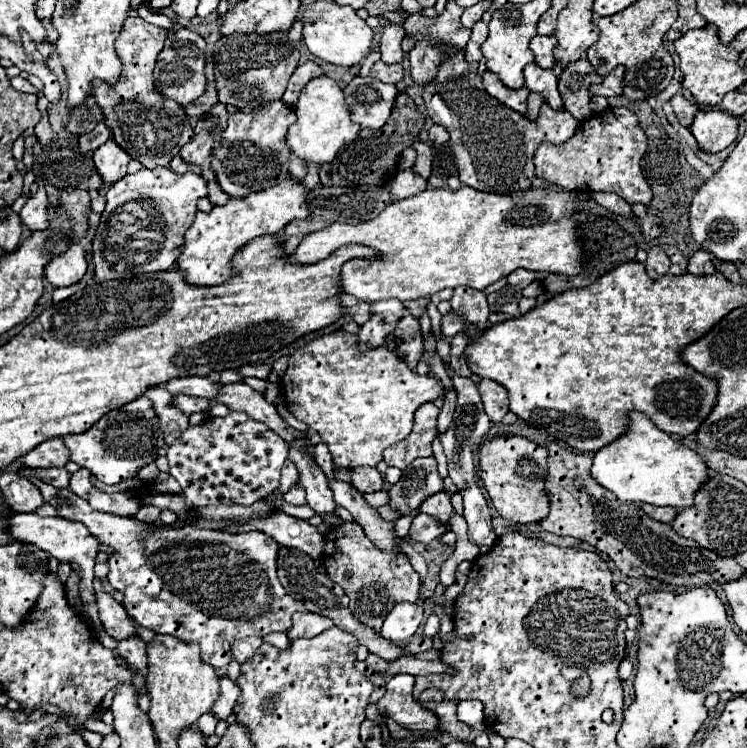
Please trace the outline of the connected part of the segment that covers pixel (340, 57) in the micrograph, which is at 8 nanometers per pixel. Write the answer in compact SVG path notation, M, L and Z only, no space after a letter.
M317 1L303 11L303 41L307 49L333 65L359 65L373 49L373 29L351 9L339 7L333 1Z

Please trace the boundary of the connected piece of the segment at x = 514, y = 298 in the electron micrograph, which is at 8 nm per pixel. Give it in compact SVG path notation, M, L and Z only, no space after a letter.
M505 285L497 293L487 295L487 301L491 305L491 311L503 311L511 317L519 317L519 299L521 299L521 287L517 285Z

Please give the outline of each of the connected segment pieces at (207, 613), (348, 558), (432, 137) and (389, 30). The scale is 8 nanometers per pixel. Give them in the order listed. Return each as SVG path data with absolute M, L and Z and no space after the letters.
M23 473L29 481L33 481L45 503L53 505L61 517L71 521L83 521L89 533L101 543L113 549L109 553L107 565L109 565L109 583L115 591L123 595L123 605L131 613L131 617L159 633L159 635L173 635L181 641L199 643L201 645L201 657L205 663L215 667L215 673L219 677L227 675L227 665L233 661L231 643L235 639L243 637L263 637L273 631L289 631L291 629L291 617L297 611L305 611L305 605L301 601L295 601L287 595L283 585L277 579L277 553L279 545L259 531L247 531L247 533L219 533L211 529L197 529L193 525L183 527L151 527L149 523L141 523L133 517L119 517L113 513L103 513L91 509L85 499L71 493L69 489L57 489L53 485L47 485L39 481L37 477L31 477L29 473Z
M343 523L333 527L325 535L323 547L323 563L327 569L327 577L341 585L349 595L351 603L349 609L357 621L381 631L381 625L387 613L401 601L415 603L419 597L421 579L419 573L413 569L409 555L401 551L383 551L379 549L363 531L359 523Z
M433 125L433 127L429 129L429 141L431 141L433 145L443 145L443 143L449 141L449 133L447 133L441 125Z
M387 23L381 35L381 61L391 65L391 63L401 63L403 59L403 51L401 51L401 39L405 37L405 29L395 25L395 23Z

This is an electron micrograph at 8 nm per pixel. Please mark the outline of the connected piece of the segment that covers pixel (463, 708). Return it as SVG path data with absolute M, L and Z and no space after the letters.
M459 701L457 703L457 719L467 723L475 731L483 731L485 729L483 703L479 703L479 701Z

